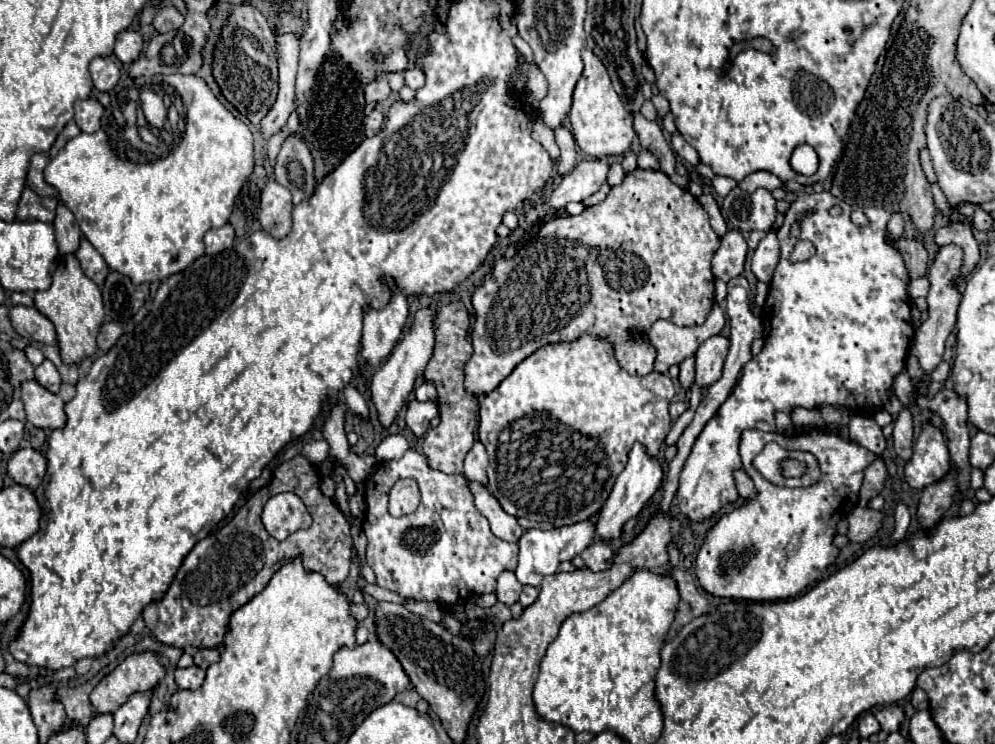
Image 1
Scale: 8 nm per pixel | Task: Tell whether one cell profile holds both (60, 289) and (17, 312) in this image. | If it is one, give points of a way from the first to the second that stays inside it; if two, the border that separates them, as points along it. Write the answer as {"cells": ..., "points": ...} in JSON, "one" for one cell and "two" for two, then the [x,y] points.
{"cells":"two","points":[[34,307],[43,316],[47,316],[55,325],[58,346]]}

